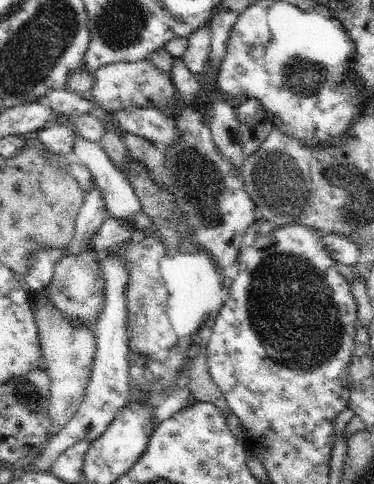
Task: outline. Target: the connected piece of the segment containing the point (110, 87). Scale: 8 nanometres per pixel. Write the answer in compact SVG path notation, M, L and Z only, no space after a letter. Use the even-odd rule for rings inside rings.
M148 58L141 61L110 63L102 66L92 74L95 83L88 91L88 97L104 112L120 112L126 108L156 108L169 117L180 114L182 104L177 89L171 80L171 74L164 74Z

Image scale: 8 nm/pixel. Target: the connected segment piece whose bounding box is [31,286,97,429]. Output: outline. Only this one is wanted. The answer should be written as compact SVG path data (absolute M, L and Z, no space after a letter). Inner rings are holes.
M48 287L31 293L33 313L40 334L40 348L47 375L50 378L50 400L48 400L48 418L55 429L68 424L68 421L78 412L84 400L84 392L90 378L96 350L95 331L86 328L84 324L72 324L64 312L60 312L52 300L48 300Z

